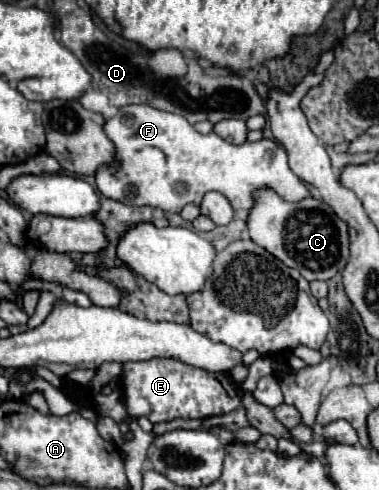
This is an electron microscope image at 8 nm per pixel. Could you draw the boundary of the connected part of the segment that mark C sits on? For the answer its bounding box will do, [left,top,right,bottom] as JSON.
[247,188,351,282]

